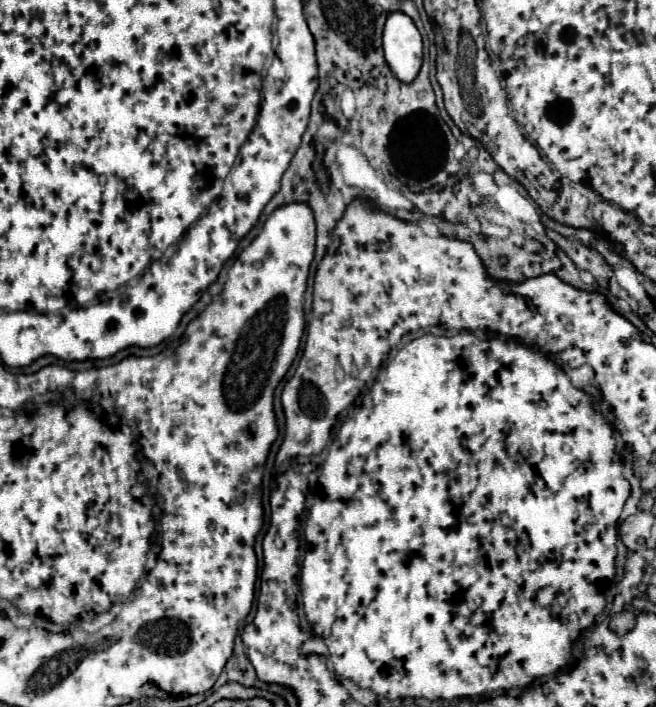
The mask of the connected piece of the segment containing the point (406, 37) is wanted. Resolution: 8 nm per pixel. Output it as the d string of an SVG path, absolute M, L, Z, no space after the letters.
M388 14L384 24L384 56L400 80L412 82L416 78L422 66L422 36L408 14Z

